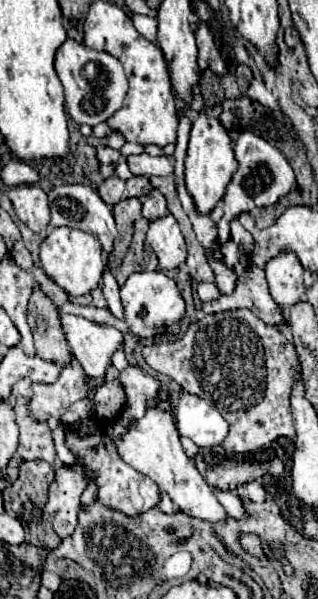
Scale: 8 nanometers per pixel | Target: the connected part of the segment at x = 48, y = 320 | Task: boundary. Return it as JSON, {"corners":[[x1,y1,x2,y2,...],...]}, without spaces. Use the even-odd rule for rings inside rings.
{"corners":[[33,288,33,294,29,298,27,320,35,336,37,356,65,366,71,360,71,350,65,340,57,308,41,288]]}

